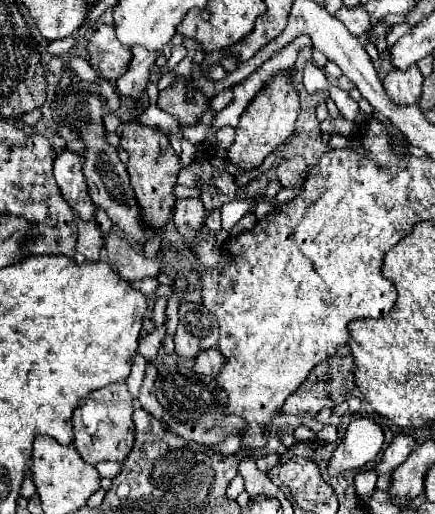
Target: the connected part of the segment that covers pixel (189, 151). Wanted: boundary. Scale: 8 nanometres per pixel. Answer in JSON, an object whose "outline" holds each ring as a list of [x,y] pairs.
{"outline":[[[177,135],[178,139],[181,141],[182,152],[180,154],[181,166],[187,167],[193,161],[195,161],[195,145],[191,144],[188,140],[183,138],[181,135]]]}

